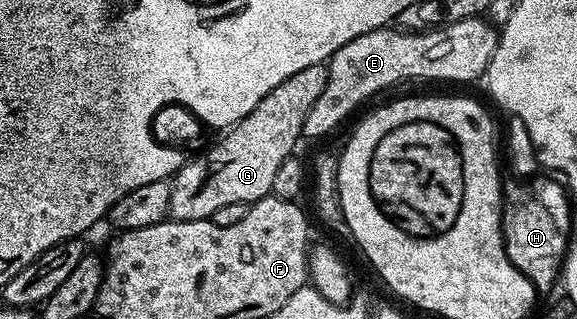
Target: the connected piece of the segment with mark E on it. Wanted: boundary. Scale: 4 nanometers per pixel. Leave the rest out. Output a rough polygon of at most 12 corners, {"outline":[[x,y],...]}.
{"outline":[[480,17],[350,39],[327,62],[303,136],[326,136],[406,80],[476,81],[497,26]]}

